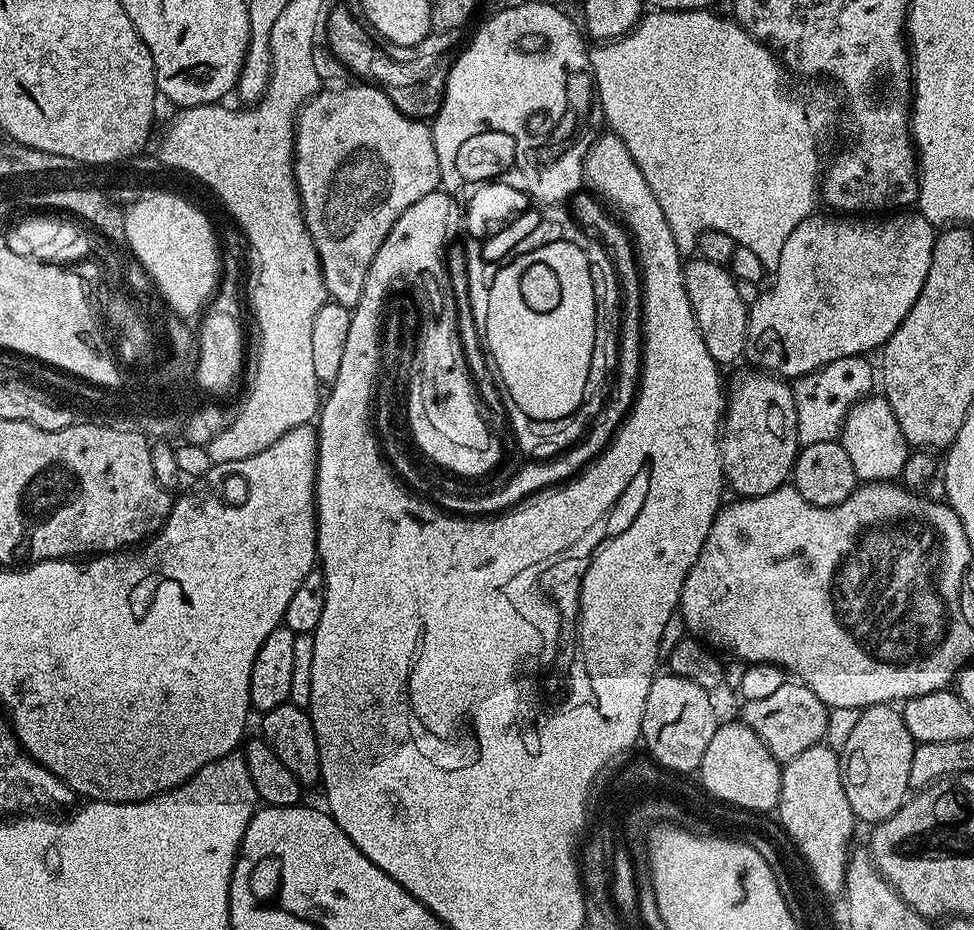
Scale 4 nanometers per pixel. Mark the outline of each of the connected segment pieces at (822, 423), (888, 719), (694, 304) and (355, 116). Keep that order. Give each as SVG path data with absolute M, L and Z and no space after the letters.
M864 356L838 358L817 372L797 376L791 381L801 445L830 442L839 437L848 411L873 391L872 383L875 380L877 383L877 373L876 376L872 373L872 364L868 360L871 359Z
M875 704L863 709L847 739L842 753L842 767L844 769L844 789L846 799L850 801L850 810L857 821L868 823L868 826L880 824L883 820L889 820L896 811L909 799L910 789L910 761L914 758L916 741L910 738L910 730L906 730L903 711L892 704Z
M692 258L685 263L684 285L690 298L690 306L694 310L694 318L700 327L702 338L706 342L706 350L710 350L710 358L721 366L732 364L745 355L748 346L748 314L749 305L742 302L738 294L737 279L723 264L715 264L703 258Z
M367 82L352 83L356 84L350 85L349 88L333 87L336 88L333 92L321 90L300 107L299 113L295 117L296 151L294 153L296 189L300 192L300 208L304 212L304 225L310 234L312 245L324 271L324 288L335 303L346 306L350 310L355 308L362 298L362 286L366 282L366 274L374 262L374 254L378 254L378 246L382 246L382 242L386 242L386 234L390 234L394 222L398 222L398 218L402 218L404 211L410 206L414 206L414 202L418 202L418 198L426 198L426 194L437 191L441 187L440 175L442 175L440 159L434 150L431 127L425 121L414 120L411 116L399 112L392 99L381 88Z

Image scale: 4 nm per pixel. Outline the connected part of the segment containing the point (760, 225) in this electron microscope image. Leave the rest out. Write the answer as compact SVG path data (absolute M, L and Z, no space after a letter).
M695 8L681 12L652 10L641 15L625 36L597 43L596 48L591 49L590 76L596 79L596 92L600 95L598 107L604 112L603 123L615 136L622 138L622 142L626 142L630 158L634 158L638 170L642 170L642 178L646 178L650 190L654 190L654 198L658 198L658 206L662 206L662 214L666 214L666 222L670 222L670 234L674 234L674 244L678 246L681 257L691 257L697 251L702 233L718 230L722 234L730 234L737 245L755 253L765 270L776 270L780 266L782 246L786 246L786 238L790 238L794 226L817 211L816 200L818 204L822 179L820 147L827 142L836 124L836 100L828 92L808 92L803 100L798 93L792 92L788 85L789 73L775 52L758 43L735 19L727 15L715 16L714 13L707 8Z

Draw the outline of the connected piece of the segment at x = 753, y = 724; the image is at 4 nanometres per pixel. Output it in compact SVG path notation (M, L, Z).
M794 680L785 681L781 689L761 701L743 703L741 721L750 726L771 754L781 764L788 763L826 736L829 708L812 690Z

